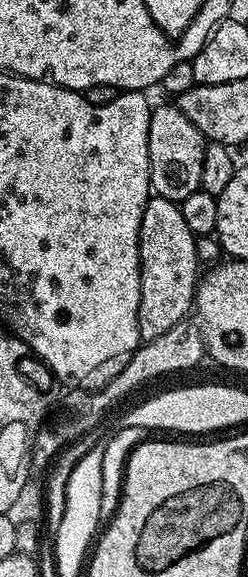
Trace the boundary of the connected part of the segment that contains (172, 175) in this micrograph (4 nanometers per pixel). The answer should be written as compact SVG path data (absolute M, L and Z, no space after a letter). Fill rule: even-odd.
M174 104L153 105L150 116L150 136L148 137L151 193L155 197L165 198L179 204L186 200L186 196L200 189L205 145L204 134L198 132L198 128L194 128L186 112L182 112Z

